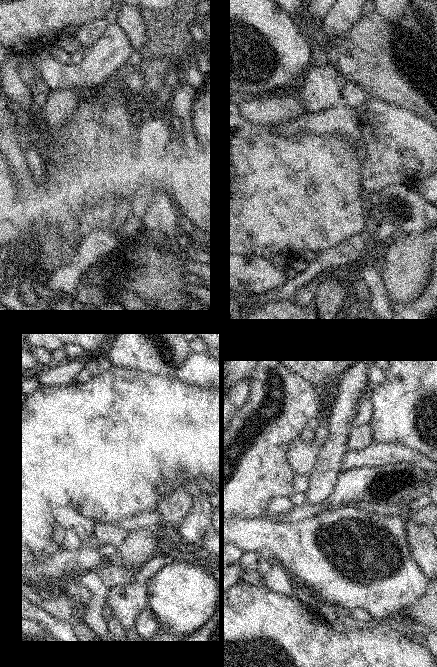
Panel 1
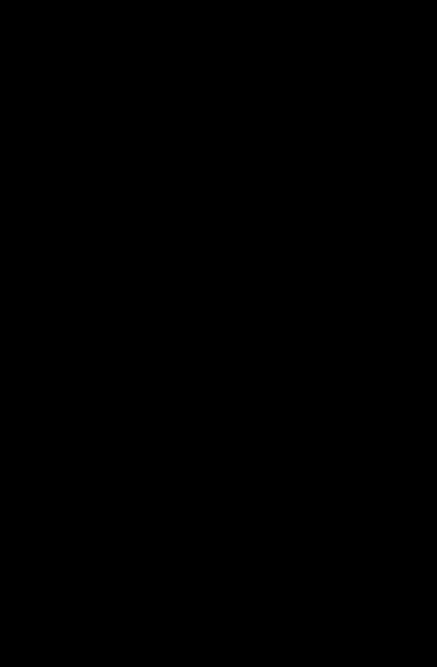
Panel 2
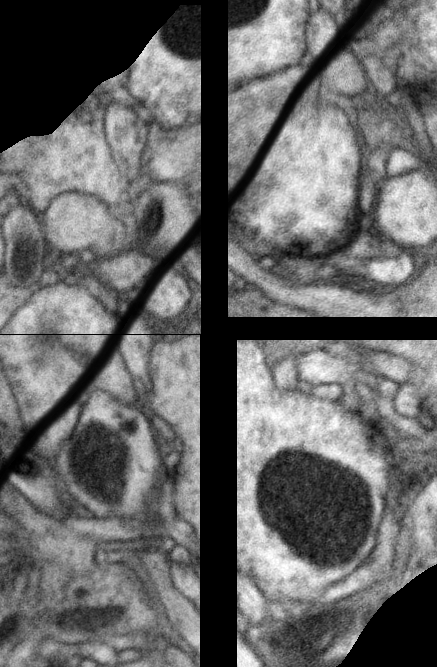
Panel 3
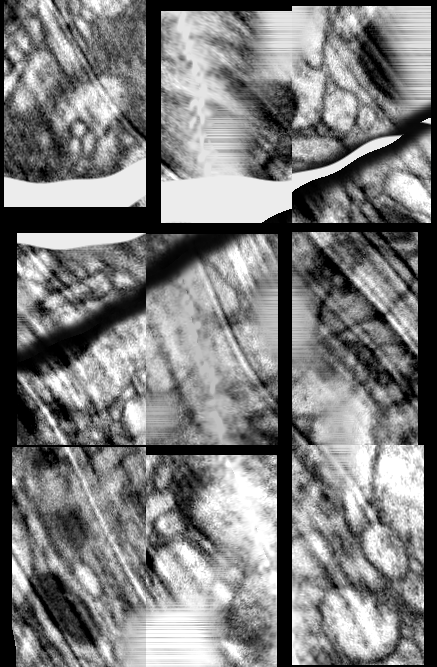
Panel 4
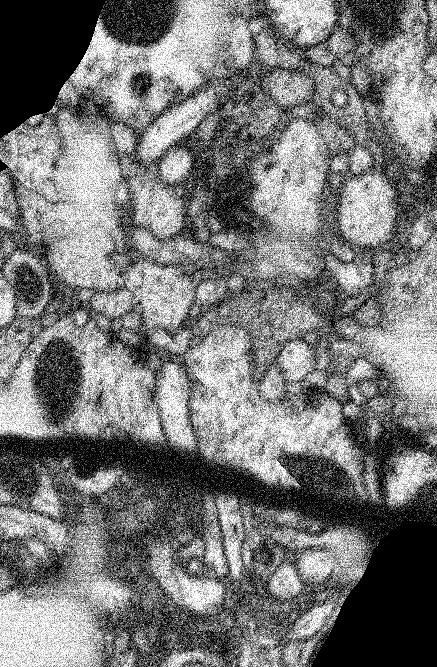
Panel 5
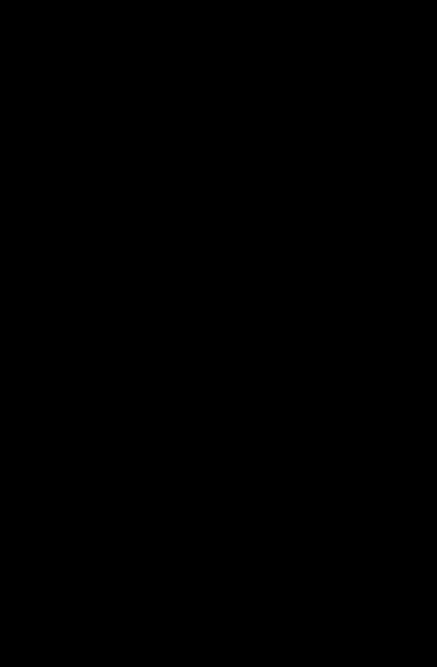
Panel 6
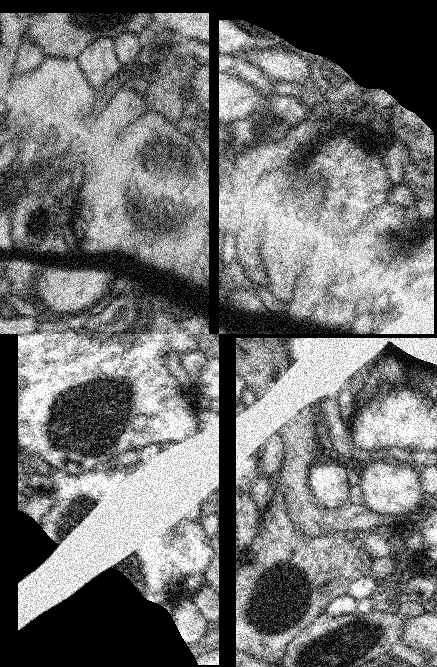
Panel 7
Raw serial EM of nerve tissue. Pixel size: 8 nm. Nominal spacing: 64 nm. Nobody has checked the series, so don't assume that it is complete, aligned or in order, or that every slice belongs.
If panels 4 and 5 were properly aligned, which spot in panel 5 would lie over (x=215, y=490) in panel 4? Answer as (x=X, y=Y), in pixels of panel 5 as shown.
(x=284, y=222)

